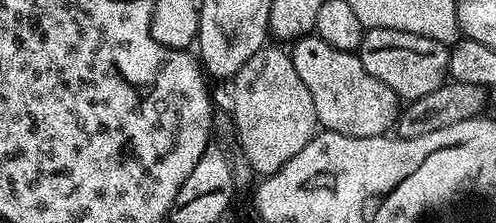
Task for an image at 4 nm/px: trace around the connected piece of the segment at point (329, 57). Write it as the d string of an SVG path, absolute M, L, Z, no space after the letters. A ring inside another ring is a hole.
M315 36L295 39L290 53L294 68L298 68L298 76L302 76L302 84L306 84L314 100L316 121L323 129L359 138L387 135L393 129L398 113L398 95L382 84L382 80L366 72L359 53L330 48L326 40Z

